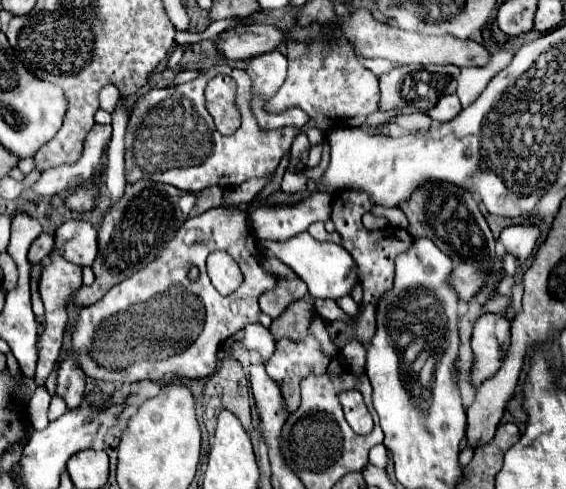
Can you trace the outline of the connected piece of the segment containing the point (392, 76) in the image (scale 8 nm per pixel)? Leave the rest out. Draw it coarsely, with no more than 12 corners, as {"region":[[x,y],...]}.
{"region":[[402,66],[380,76],[380,110],[406,108],[402,83],[423,67]]}

